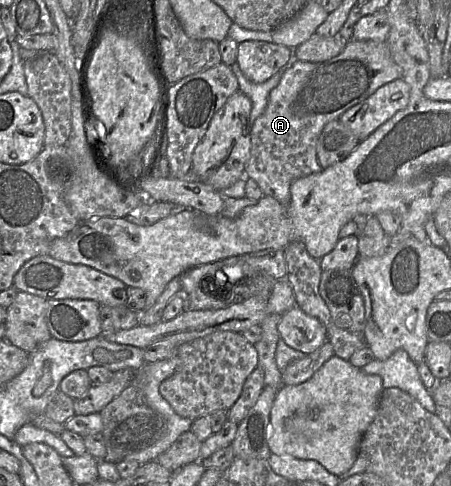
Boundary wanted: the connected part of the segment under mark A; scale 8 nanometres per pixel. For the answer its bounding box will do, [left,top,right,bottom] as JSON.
[245,39,402,206]

